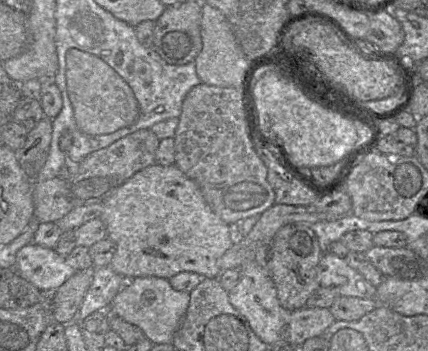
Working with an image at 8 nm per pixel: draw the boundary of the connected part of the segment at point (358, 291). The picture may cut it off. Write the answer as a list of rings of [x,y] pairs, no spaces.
[[[325,252],[319,262],[321,287],[335,289],[340,296],[376,298],[376,288],[363,275],[350,267],[344,258]]]

